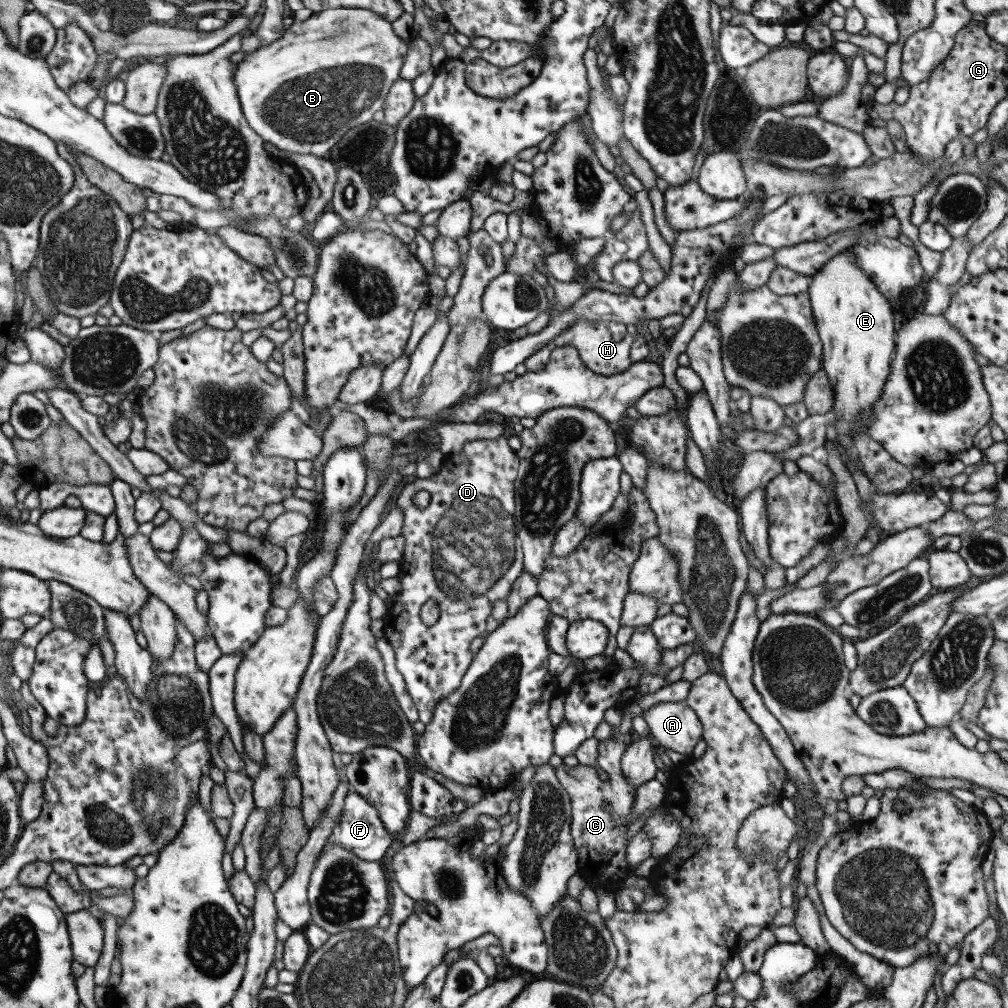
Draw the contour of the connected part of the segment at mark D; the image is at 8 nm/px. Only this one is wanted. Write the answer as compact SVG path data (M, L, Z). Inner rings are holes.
M500 436L495 441L492 439L477 439L465 441L461 448L451 454L446 454L443 457L439 470L429 478L409 478L404 481L402 491L397 493L395 500L396 508L400 508L402 512L402 527L400 536L404 544L401 559L399 561L399 572L397 572L397 579L401 584L400 592L391 596L393 604L386 610L383 620L383 638L391 645L395 657L395 668L397 672L403 676L407 693L411 697L411 702L415 706L418 714L419 722L426 725L433 716L435 705L437 705L443 698L452 694L459 686L466 668L469 666L473 654L469 652L469 642L479 636L485 630L485 619L491 615L491 606L497 601L505 601L509 591L511 591L513 582L521 576L522 570L522 548L519 539L517 538L517 528L515 524L515 517L512 516L514 512L514 480L516 479L516 472L518 469L518 456L508 443L508 438ZM417 490L425 491L430 499L423 510L417 510L411 504L411 496ZM425 601L435 601L439 605L439 618L433 626L425 626L419 619L419 611Z

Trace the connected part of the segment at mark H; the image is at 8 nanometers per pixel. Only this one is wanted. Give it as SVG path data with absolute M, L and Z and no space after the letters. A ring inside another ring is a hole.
M578 320L572 322L571 326L562 330L555 338L547 342L545 346L537 350L533 355L529 356L522 363L527 371L536 373L545 368L548 363L549 354L555 347L563 347L569 345L575 348L579 353L579 359L583 364L598 375L609 376L622 373L629 368L633 362L629 359L629 347L632 343L632 337L625 331L624 324L620 322L609 322L608 320Z

